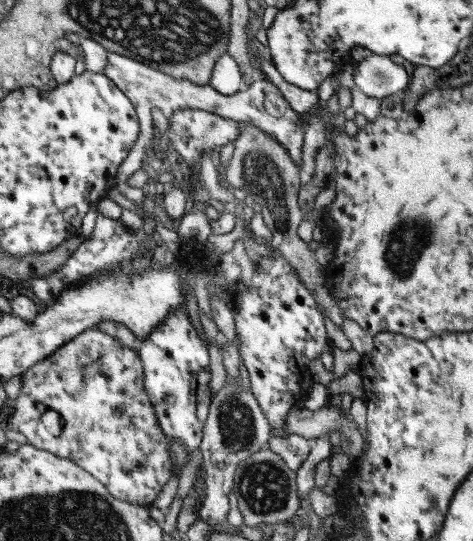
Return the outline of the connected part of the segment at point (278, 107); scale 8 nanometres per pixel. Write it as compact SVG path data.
M107 52L106 66L102 70L102 75L110 79L130 101L139 121L136 142L132 144L128 155L121 161L115 173L115 183L120 188L124 185L124 181L141 166L140 158L143 156L143 150L150 145L152 139L157 138L157 134L152 130L150 124L152 108L162 112L162 115L168 120L168 126L172 113L176 110L184 110L184 108L201 110L232 121L248 122L254 127L258 127L260 131L264 131L264 134L270 135L270 139L276 139L276 143L280 143L280 147L288 152L296 167L298 169L300 167L305 124L299 120L298 114L292 111L290 105L278 94L277 88L274 88L269 82L255 77L247 89L243 89L237 94L224 96L208 85L196 87L192 83L172 79L160 71L149 69L128 59L127 56L112 52Z

